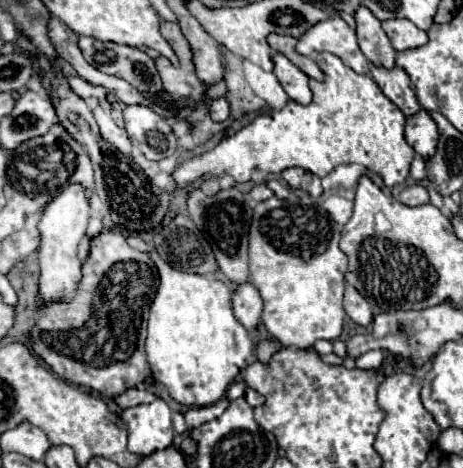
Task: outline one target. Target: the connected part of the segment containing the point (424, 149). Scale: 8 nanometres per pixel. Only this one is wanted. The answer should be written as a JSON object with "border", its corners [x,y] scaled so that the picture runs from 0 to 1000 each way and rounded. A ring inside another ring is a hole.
{"border":[[[905,237],[901,246],[879,254],[875,267],[875,297],[888,310],[888,318],[896,318],[901,331],[909,331],[914,340],[931,340],[940,331],[944,318],[944,267],[940,259],[927,250],[922,237]]]}

